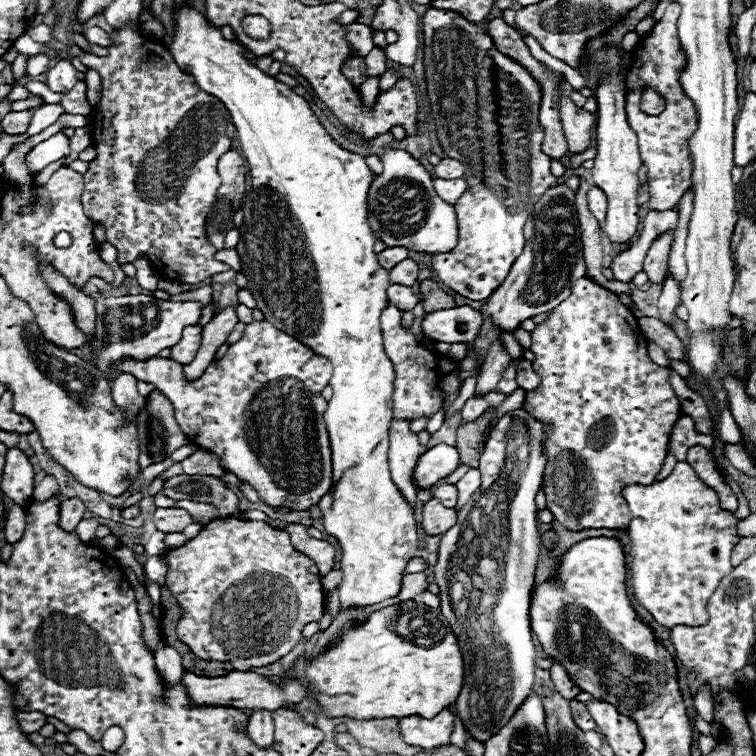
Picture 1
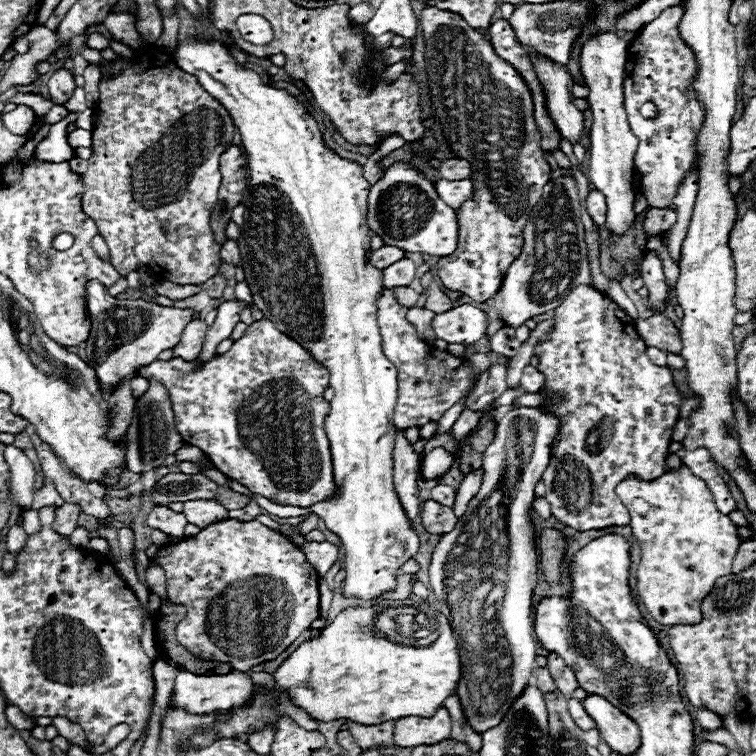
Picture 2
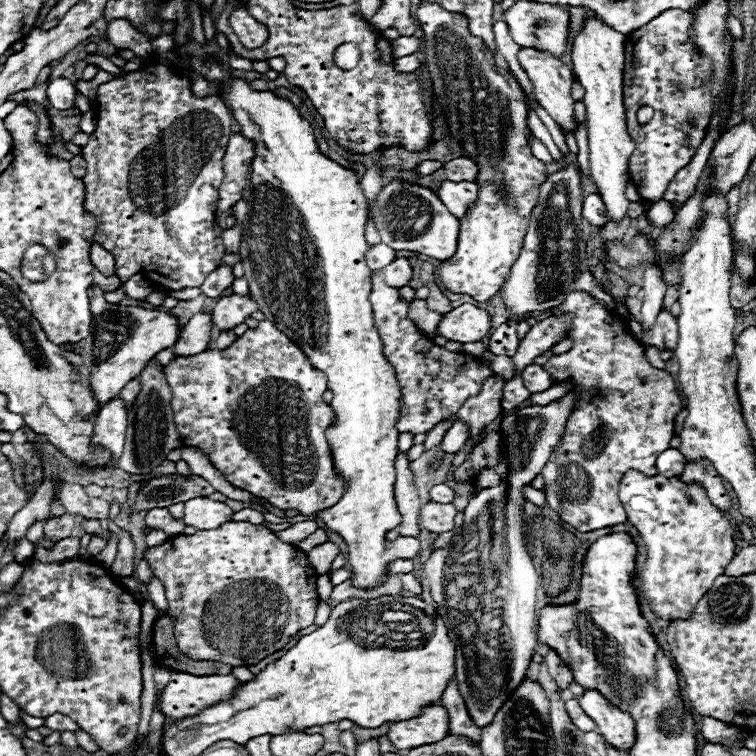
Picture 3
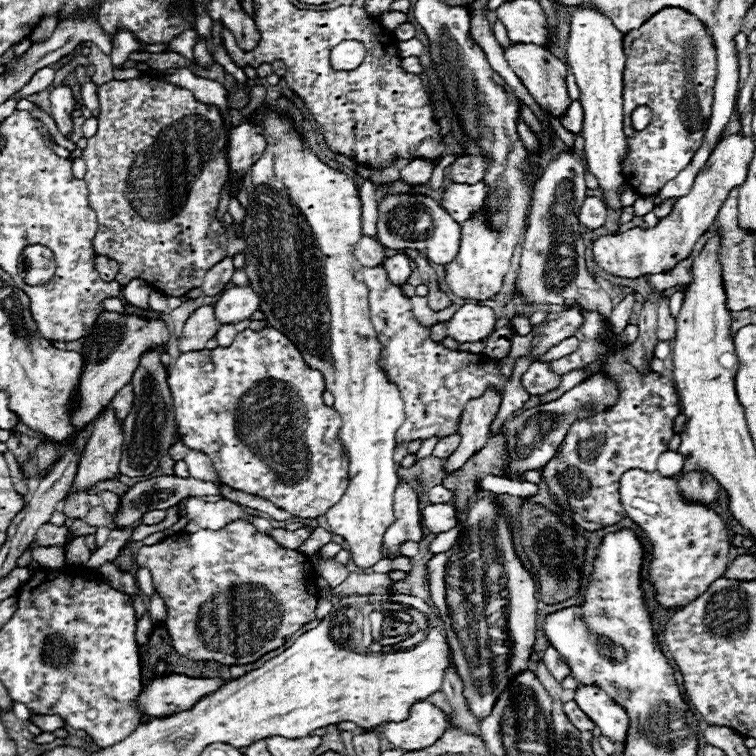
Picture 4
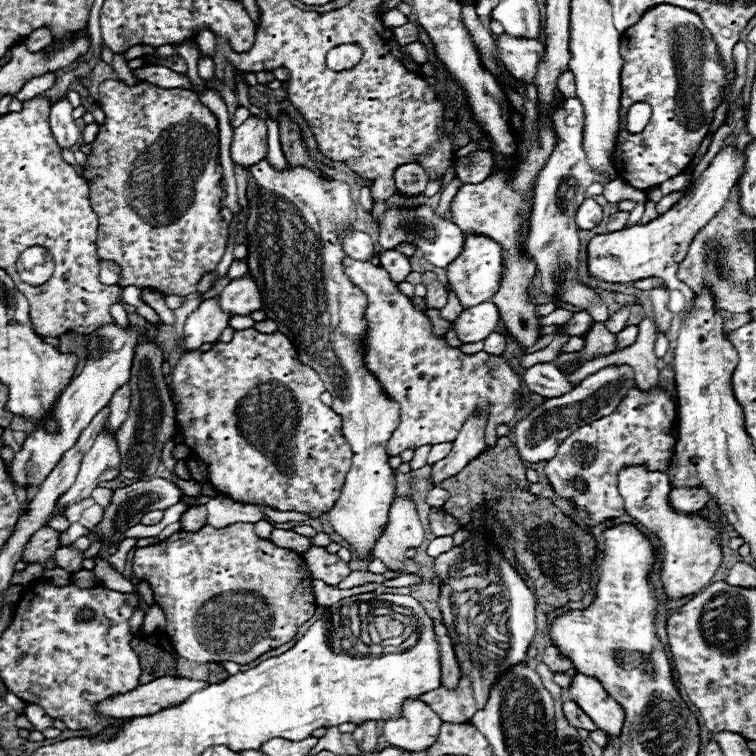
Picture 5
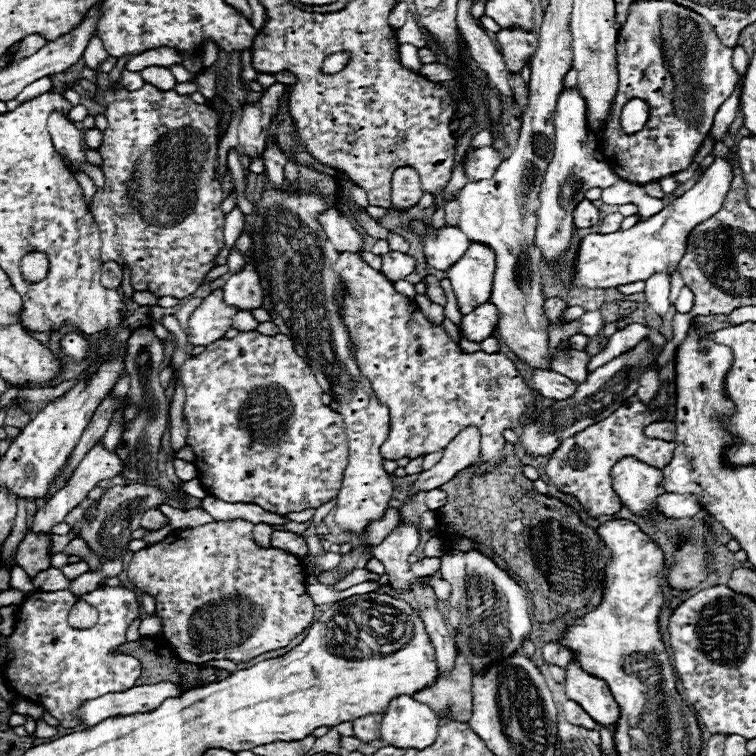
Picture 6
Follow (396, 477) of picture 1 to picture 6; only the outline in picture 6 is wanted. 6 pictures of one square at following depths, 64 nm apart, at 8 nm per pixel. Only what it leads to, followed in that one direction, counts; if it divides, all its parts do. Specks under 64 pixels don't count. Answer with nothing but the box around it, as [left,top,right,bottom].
[372,524,420,594]

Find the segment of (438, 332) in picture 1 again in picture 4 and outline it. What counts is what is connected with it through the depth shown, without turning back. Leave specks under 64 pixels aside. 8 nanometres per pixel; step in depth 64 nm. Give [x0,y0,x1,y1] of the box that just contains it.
[448,302,496,342]

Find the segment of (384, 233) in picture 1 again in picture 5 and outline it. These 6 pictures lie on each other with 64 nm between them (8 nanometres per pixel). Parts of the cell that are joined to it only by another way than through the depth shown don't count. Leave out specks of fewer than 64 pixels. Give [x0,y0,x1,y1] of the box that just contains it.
[378,206,464,268]

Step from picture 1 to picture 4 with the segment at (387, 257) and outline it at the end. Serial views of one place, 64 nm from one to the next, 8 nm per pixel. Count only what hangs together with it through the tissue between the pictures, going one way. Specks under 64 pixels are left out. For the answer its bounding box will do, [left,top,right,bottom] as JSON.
[352,236,384,266]

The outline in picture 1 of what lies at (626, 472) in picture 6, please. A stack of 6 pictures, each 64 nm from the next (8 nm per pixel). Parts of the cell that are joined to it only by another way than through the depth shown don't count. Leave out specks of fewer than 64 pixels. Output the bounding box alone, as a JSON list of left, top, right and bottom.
[622,462,738,626]

